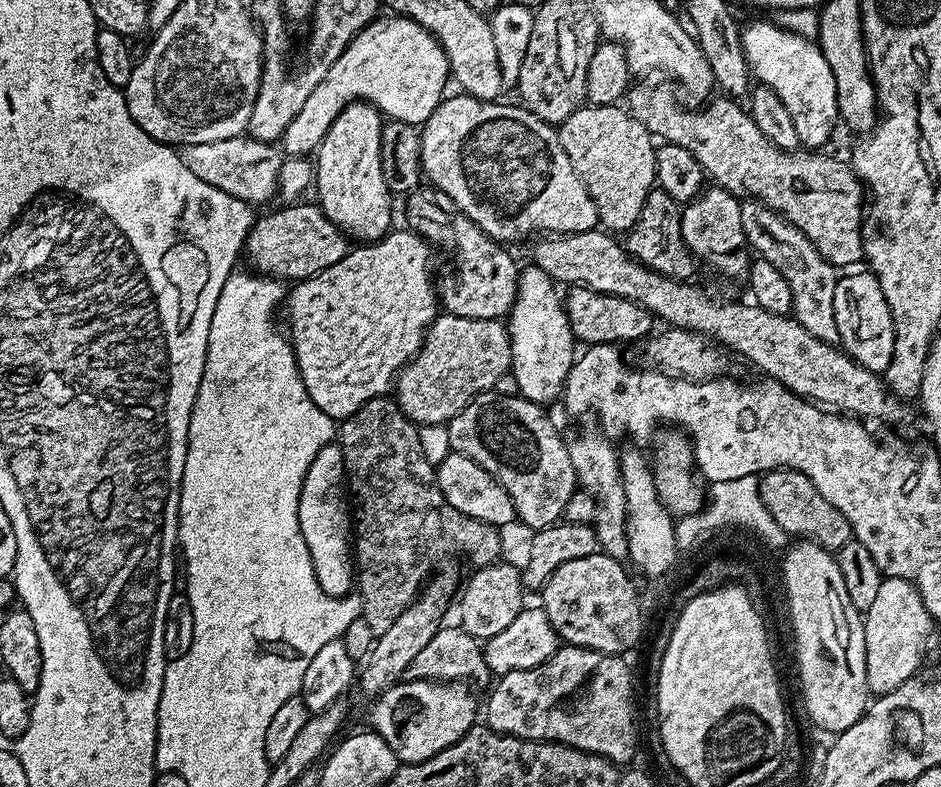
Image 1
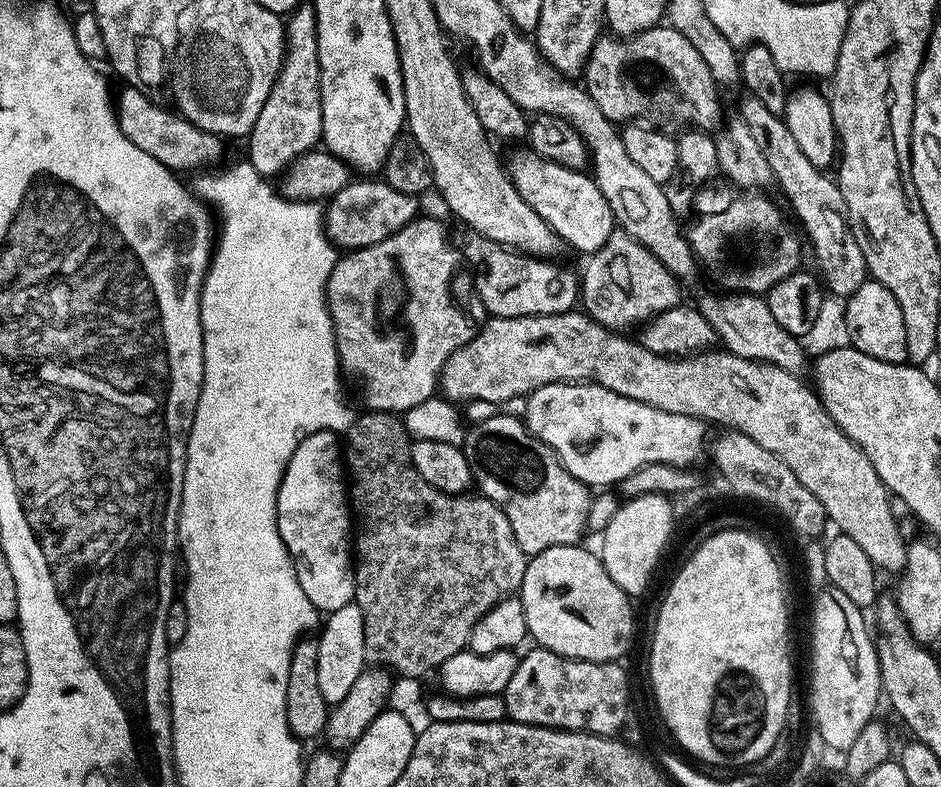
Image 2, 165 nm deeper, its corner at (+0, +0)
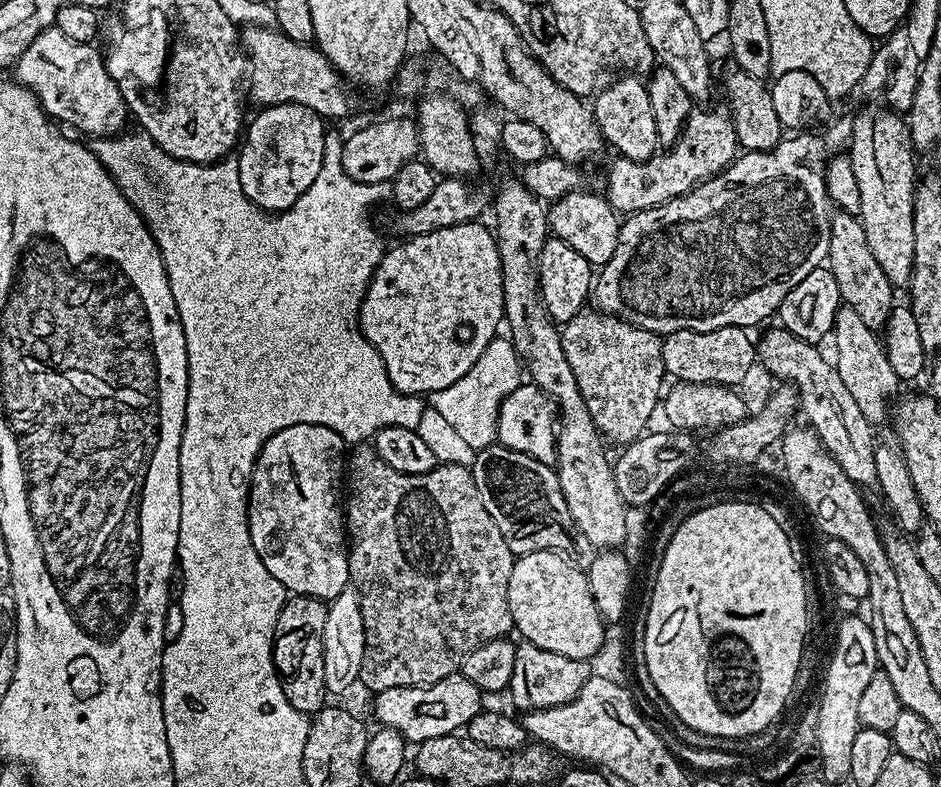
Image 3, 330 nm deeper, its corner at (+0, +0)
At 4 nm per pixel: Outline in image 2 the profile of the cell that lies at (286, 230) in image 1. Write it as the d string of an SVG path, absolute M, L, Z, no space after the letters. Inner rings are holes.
M380 178L356 179L338 190L338 194L334 194L324 208L324 229L337 249L355 250L374 246L417 219L421 201L415 195L396 190Z

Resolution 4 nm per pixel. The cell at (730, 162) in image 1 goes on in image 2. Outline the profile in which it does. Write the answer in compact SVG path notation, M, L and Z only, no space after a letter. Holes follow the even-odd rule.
M670 26L646 28L634 36L601 35L588 55L582 84L598 110L613 122L651 122L660 126L663 120L673 120L684 124L680 126L712 130L722 120L716 97L718 85L706 62L702 62L702 54Z

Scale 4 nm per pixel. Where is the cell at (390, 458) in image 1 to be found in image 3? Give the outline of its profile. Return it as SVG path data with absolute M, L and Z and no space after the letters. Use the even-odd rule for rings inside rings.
M361 442L351 449L352 457L346 464L346 480L352 483L352 493L346 496L346 532L350 537L348 550L348 579L360 596L362 610L362 626L364 627L364 657L360 681L372 694L391 688L425 688L434 682L442 682L442 678L455 676L463 669L464 660L470 653L491 640L499 640L513 631L512 615L508 609L508 583L512 573L514 557L510 546L506 546L506 538L502 530L486 514L486 506L482 506L482 494L478 494L478 486L474 482L471 467L463 464L440 464L431 468L426 474L407 476L396 472L384 459L376 454L371 443Z

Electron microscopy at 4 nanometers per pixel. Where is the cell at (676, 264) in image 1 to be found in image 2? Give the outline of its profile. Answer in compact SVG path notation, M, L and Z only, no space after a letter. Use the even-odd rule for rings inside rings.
M614 230L610 234L610 238L606 238L604 245L585 260L588 261L584 264L584 276L582 272L578 280L578 300L586 315L604 328L628 330L624 328L634 327L633 329L635 329L682 302L681 281L673 276L670 270L666 270L666 266L662 266L662 262L658 262L658 258L654 258L650 249L635 240L629 232Z

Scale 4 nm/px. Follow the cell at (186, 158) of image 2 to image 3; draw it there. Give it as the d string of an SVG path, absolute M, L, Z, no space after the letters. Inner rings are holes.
M56 27L46 29L24 51L14 65L15 79L29 88L44 108L44 112L57 123L68 120L72 128L88 136L112 136L127 120L130 111L126 96L120 93L117 77L110 75L105 57L96 46L74 42Z

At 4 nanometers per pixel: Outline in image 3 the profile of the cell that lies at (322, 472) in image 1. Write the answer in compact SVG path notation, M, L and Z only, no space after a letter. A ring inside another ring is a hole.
M297 424L294 435L300 439L300 445L284 444L276 452L275 443L269 442L256 459L248 494L248 529L258 558L262 558L266 570L270 570L270 574L278 578L278 582L282 582L282 586L289 593L313 596L315 600L331 602L350 584L346 512L342 507L342 492L340 496L339 490L336 489L340 480L342 484L342 468L341 465L340 468L336 465L331 452L331 448L343 449L345 442L334 430L320 429L317 424Z

